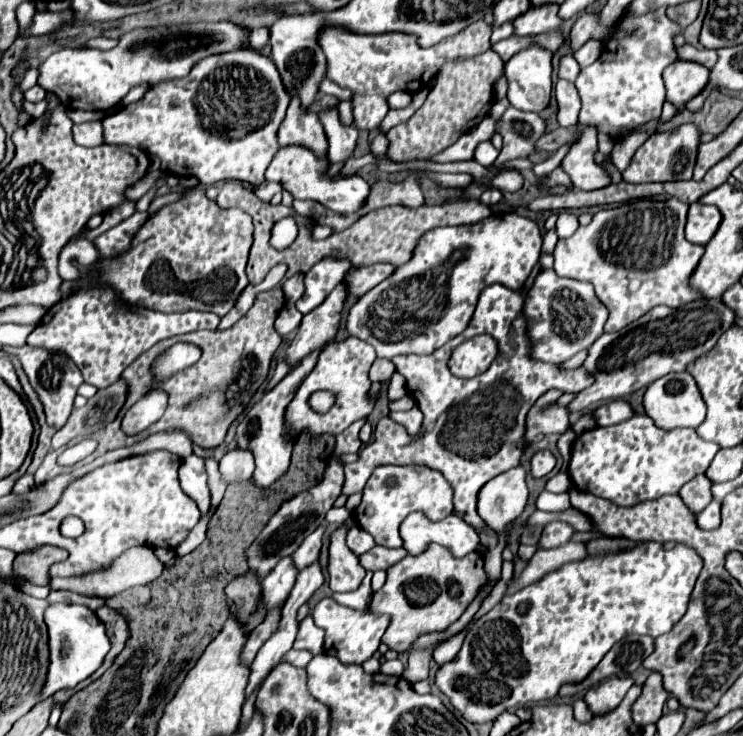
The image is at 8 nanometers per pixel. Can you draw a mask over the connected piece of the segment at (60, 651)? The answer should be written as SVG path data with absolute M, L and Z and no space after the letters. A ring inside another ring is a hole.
M53 604L45 610L45 624L49 628L51 666L47 674L47 692L43 692L43 698L63 688L75 688L79 682L89 678L99 668L105 654L109 652L109 640L105 636L103 624L95 616L95 612L91 612L85 606ZM59 624L67 624L67 628L61 628Z

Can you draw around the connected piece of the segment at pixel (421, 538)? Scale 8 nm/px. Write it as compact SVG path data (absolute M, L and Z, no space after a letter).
M413 512L401 524L401 538L403 548L409 554L419 554L427 548L429 542L437 542L449 548L457 558L473 552L479 544L477 532L459 514L431 522L427 516L423 516L423 512Z

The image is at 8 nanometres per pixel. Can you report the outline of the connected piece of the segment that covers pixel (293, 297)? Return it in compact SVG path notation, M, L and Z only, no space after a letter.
M297 274L297 276L291 276L289 280L283 282L283 292L285 292L285 298L289 302L297 302L303 292L305 292L305 284L303 284L303 274Z

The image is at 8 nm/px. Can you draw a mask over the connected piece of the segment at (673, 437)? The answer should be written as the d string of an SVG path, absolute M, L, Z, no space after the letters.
M635 414L617 426L593 428L577 436L569 476L575 488L583 492L607 498L619 506L633 506L641 502L643 492L647 492L647 500L677 494L685 482L709 468L717 452L719 446L701 440L693 428L663 430L647 414Z

